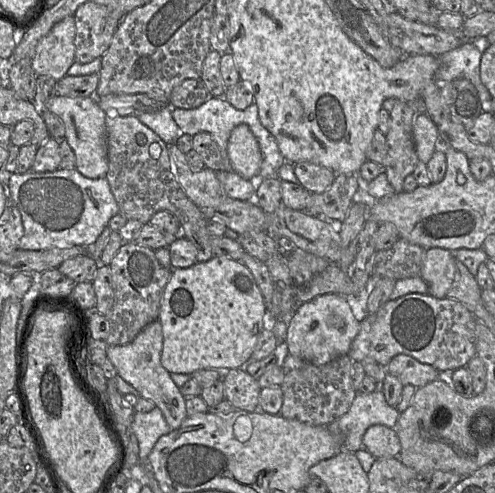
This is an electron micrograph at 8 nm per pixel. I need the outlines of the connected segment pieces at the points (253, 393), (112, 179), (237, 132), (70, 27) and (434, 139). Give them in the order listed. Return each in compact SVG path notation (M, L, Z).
M230 369L223 377L225 386L225 399L237 410L248 412L257 411L259 408L259 396L261 387L258 381L247 372Z
M106 114L108 171L106 179L117 202L119 213L127 220L149 224L155 213L168 210L178 219L181 235L197 250L197 262L206 262L213 256L207 230L207 219L188 198L174 175L174 168L166 144L152 129L136 116Z
M239 124L231 131L227 152L234 172L246 180L256 180L263 156L247 124Z
M67 16L40 39L31 59L36 75L48 75L56 81L66 76L75 61L75 34L74 16Z
M426 113L416 114L413 138L419 161L428 163L436 149L440 148L440 135L437 125Z

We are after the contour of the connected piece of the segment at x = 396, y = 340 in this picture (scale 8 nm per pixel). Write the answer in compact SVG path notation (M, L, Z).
M409 293L388 300L379 310L360 321L360 330L347 355L353 361L371 358L387 367L398 354L409 355L435 367L440 376L466 367L476 355L476 317L461 302L451 298L436 298L430 294Z

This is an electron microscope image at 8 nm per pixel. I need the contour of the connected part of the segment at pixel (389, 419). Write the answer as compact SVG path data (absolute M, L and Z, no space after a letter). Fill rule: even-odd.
M358 391L349 410L327 425L328 430L342 442L343 450L365 450L363 436L372 425L394 428L400 412L390 406L381 391L370 393Z

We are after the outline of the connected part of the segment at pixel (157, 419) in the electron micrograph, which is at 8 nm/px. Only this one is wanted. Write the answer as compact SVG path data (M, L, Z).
M158 407L147 413L135 412L131 429L138 440L142 466L148 466L148 456L158 439L172 431Z

